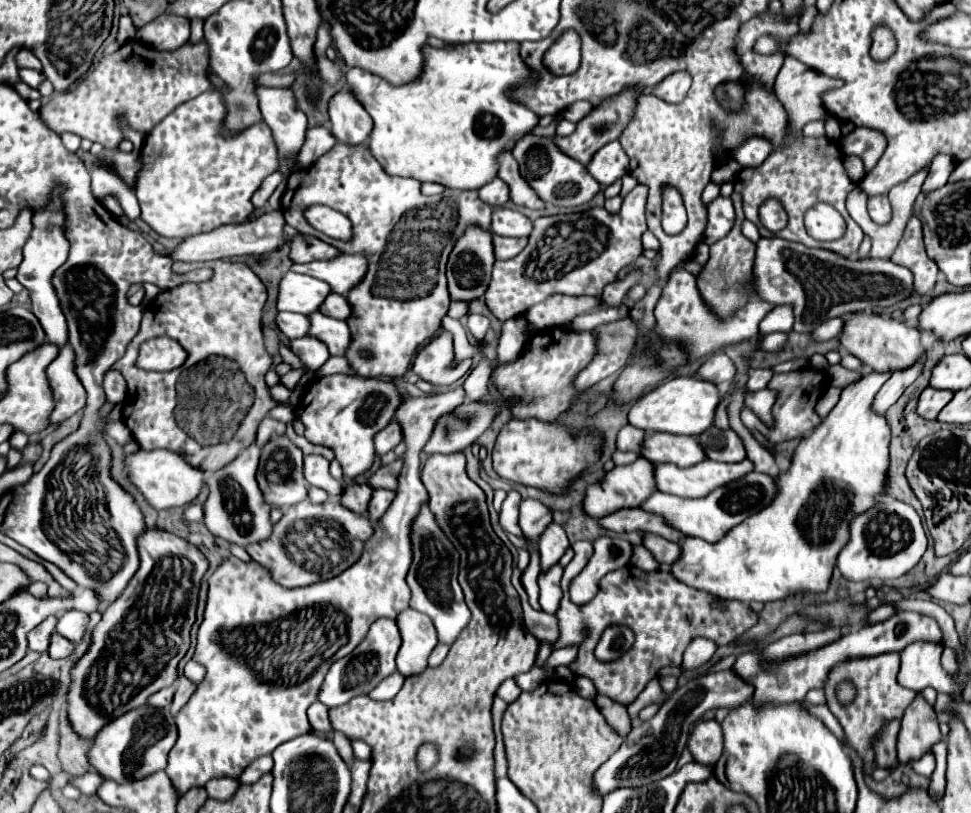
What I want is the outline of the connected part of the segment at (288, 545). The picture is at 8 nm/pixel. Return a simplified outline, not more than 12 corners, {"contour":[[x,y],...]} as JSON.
{"contour":[[340,502],[288,508],[246,550],[286,588],[362,556],[368,516]]}

